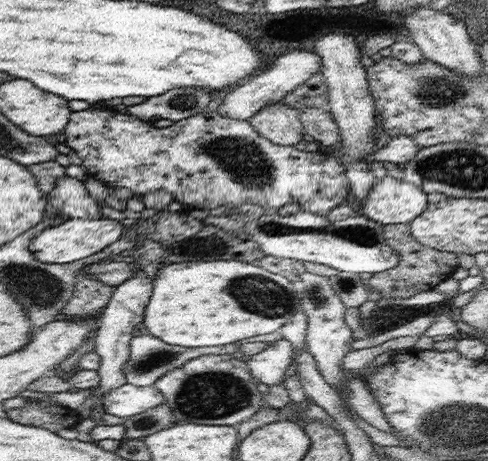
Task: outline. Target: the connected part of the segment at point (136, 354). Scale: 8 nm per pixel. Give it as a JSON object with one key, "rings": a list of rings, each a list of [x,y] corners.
{"rings":[[[145,334],[145,336],[136,336],[130,340],[130,355],[123,365],[122,371],[125,373],[127,383],[135,386],[151,386],[154,382],[157,382],[159,378],[162,378],[165,373],[177,370],[180,366],[183,366],[183,363],[187,360],[209,354],[221,355],[235,352],[235,355],[238,355],[240,345],[241,343],[223,346],[186,348],[181,346],[169,346],[169,344],[161,342],[159,338],[155,338],[155,336],[151,336],[151,334]]]}

